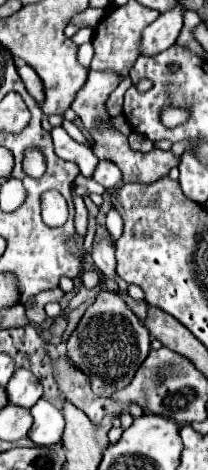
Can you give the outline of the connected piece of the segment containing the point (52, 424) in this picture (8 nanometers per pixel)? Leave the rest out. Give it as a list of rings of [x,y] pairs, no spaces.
[[[40,398],[30,408],[30,412],[34,416],[34,424],[28,432],[28,438],[36,446],[54,446],[54,444],[58,444],[60,438],[62,438],[62,430],[64,430],[62,412],[54,404],[50,404],[46,398]]]

